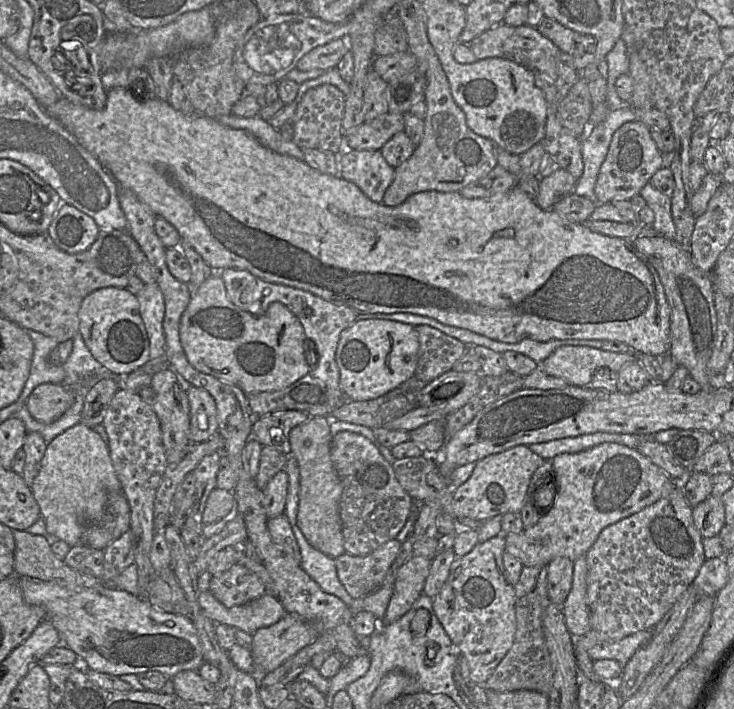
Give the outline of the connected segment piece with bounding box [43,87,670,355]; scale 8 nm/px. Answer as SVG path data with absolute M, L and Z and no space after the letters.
M125 87L107 91L106 104L101 110L74 105L63 96L53 105L43 108L102 164L119 187L133 192L154 215L161 216L172 224L181 240L202 257L212 273L225 268L245 270L266 282L308 291L334 304L347 306L356 314L412 313L504 343L517 343L523 339L540 342L593 339L621 341L636 354L660 355L669 350L670 309L663 285L655 268L635 248L632 240L594 232L584 223L571 222L553 209L543 210L518 184L503 194L482 199L468 199L459 192L424 191L409 196L398 206L389 207L373 202L354 183L340 176L319 172L302 160L274 152L245 130L231 128L200 114L184 114L175 110L168 101L156 96L140 103Z

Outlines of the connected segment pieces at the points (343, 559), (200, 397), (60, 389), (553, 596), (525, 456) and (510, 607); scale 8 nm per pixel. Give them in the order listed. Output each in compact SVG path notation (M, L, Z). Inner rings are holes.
M391 539L366 556L346 552L335 559L339 581L354 599L363 598L380 587L396 559L402 543Z
M191 386L186 391L189 401L189 440L198 443L208 440L218 431L217 408L208 391Z
M46 382L33 389L26 400L26 406L34 419L42 423L52 423L72 406L74 400L73 388Z
M556 557L547 564L548 597L554 604L563 607L571 591L574 562L567 557Z
M517 445L479 460L470 477L453 492L452 517L484 522L496 515L519 513L525 502L530 478L543 462L544 459L532 452L528 445Z
M504 534L478 542L467 554L456 557L449 575L439 593L432 599L433 611L455 648L465 657L471 682L484 685L500 660L511 648L516 632L515 588L508 581L502 554L505 551Z

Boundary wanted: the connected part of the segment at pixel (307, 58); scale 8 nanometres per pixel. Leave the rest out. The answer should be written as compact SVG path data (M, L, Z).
M334 39L317 46L299 59L296 69L300 71L329 70L335 68L347 49L346 39Z

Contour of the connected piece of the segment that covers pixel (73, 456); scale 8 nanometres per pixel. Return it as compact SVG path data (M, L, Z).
M82 422L70 427L47 444L39 472L30 488L46 523L49 538L63 540L70 547L82 545L80 537L84 526L97 522L102 517L111 494L122 490L107 444L99 433Z

